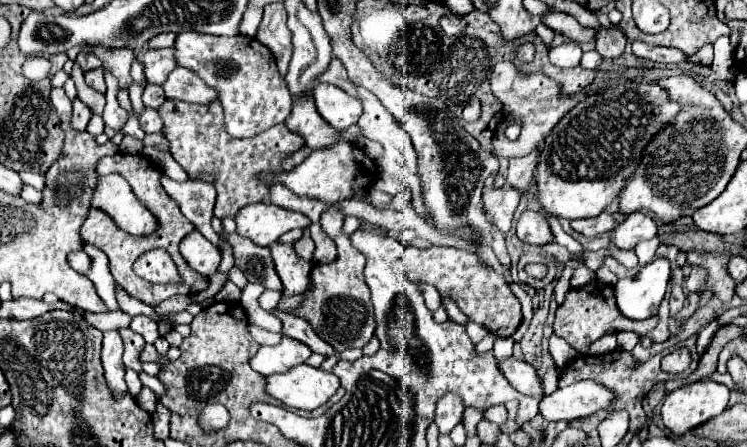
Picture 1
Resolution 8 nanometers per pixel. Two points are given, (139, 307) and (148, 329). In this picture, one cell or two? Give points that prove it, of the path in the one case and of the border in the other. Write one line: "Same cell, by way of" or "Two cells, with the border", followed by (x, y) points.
Two cells, with the border (132, 317), (143, 315), (149, 317), (150, 319), (153, 319), (155, 322), (158, 323)

